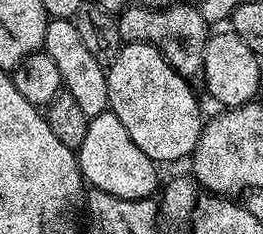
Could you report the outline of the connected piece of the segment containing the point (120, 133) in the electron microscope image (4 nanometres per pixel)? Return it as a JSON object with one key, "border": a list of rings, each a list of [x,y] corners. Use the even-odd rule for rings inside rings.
{"border":[[[107,111],[90,119],[87,138],[83,138],[83,146],[76,149],[76,153],[77,165],[81,168],[84,183],[90,189],[98,188],[107,194],[115,194],[115,198],[128,200],[147,200],[158,191],[158,165],[147,158],[139,146],[135,146],[131,134],[127,134],[123,122],[119,122],[113,112]]]}

